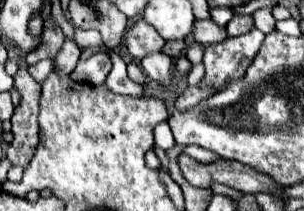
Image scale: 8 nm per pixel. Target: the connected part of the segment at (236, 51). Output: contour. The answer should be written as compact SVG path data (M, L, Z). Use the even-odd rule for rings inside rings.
M252 29L238 37L228 37L222 43L206 45L204 49L204 79L202 85L214 91L226 89L232 81L240 79L248 65L254 61L260 45L264 41L264 33Z

